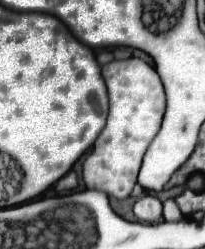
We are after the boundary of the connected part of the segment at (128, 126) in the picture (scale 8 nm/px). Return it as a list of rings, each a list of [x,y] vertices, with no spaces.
[[[143,59],[111,61],[103,65],[103,79],[109,89],[109,117],[93,145],[93,151],[83,161],[83,181],[87,189],[103,191],[113,199],[123,201],[131,195],[137,183],[141,159],[161,127],[165,91],[157,71]]]

